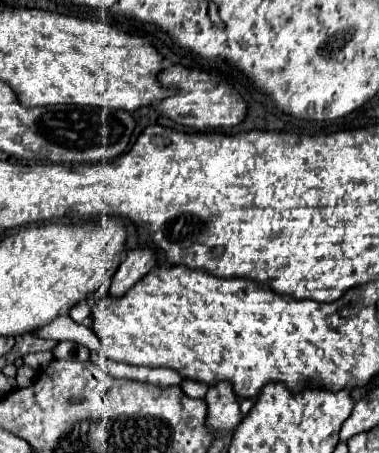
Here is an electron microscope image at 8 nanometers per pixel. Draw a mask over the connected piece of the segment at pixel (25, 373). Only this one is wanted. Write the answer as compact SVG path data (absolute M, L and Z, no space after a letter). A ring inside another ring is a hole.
M28 365L18 367L16 381L18 381L18 387L28 387L28 385L32 385L32 381L34 381L34 369L28 367Z

